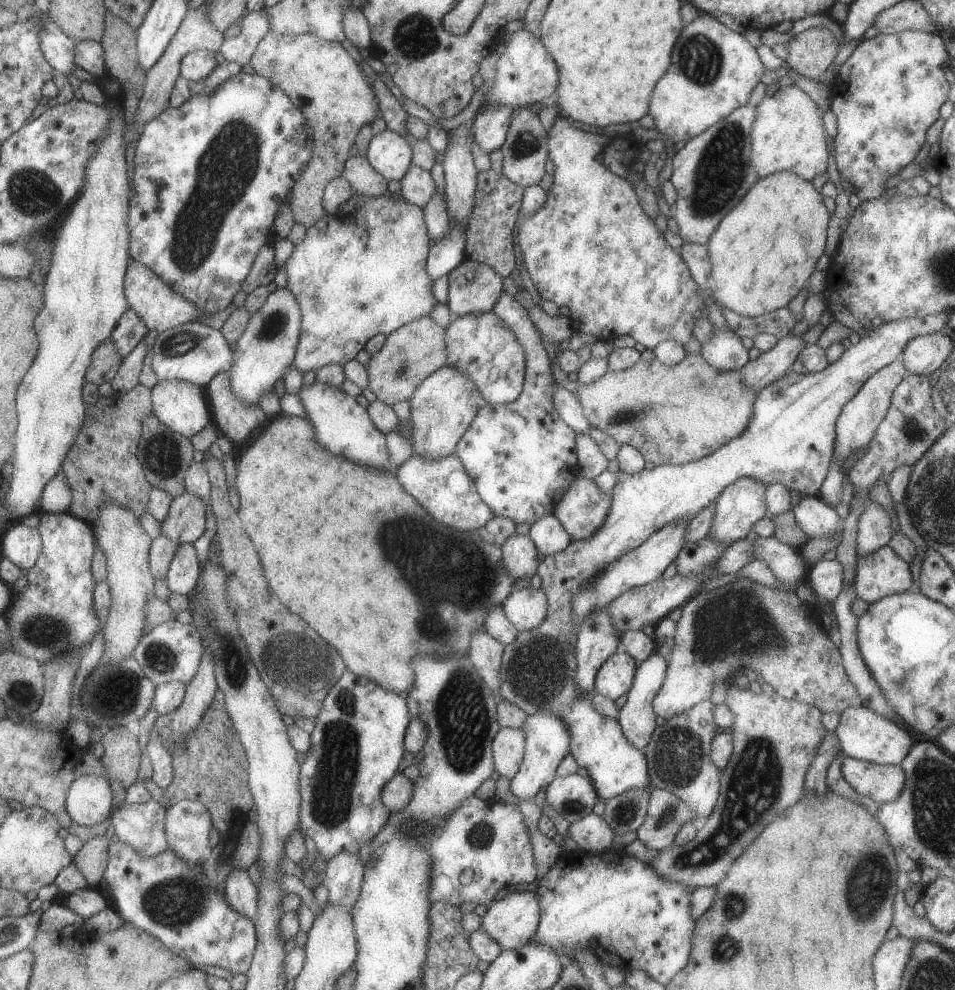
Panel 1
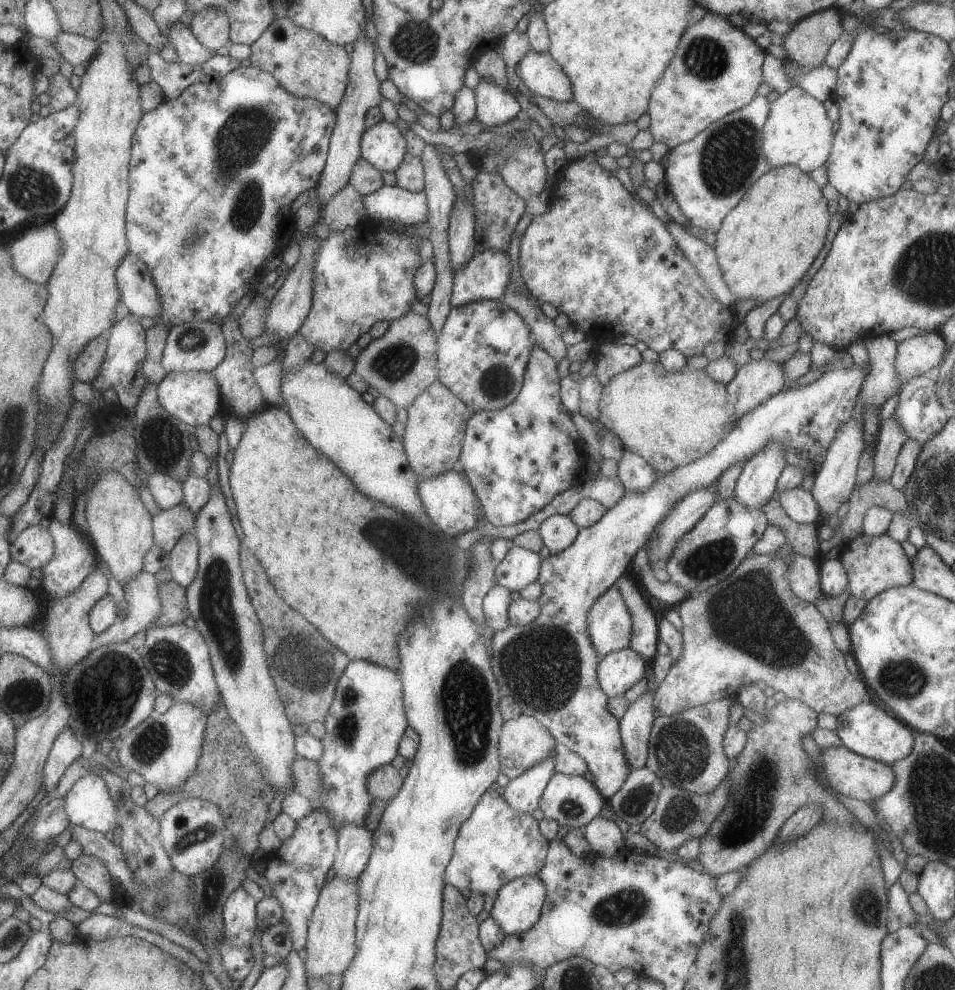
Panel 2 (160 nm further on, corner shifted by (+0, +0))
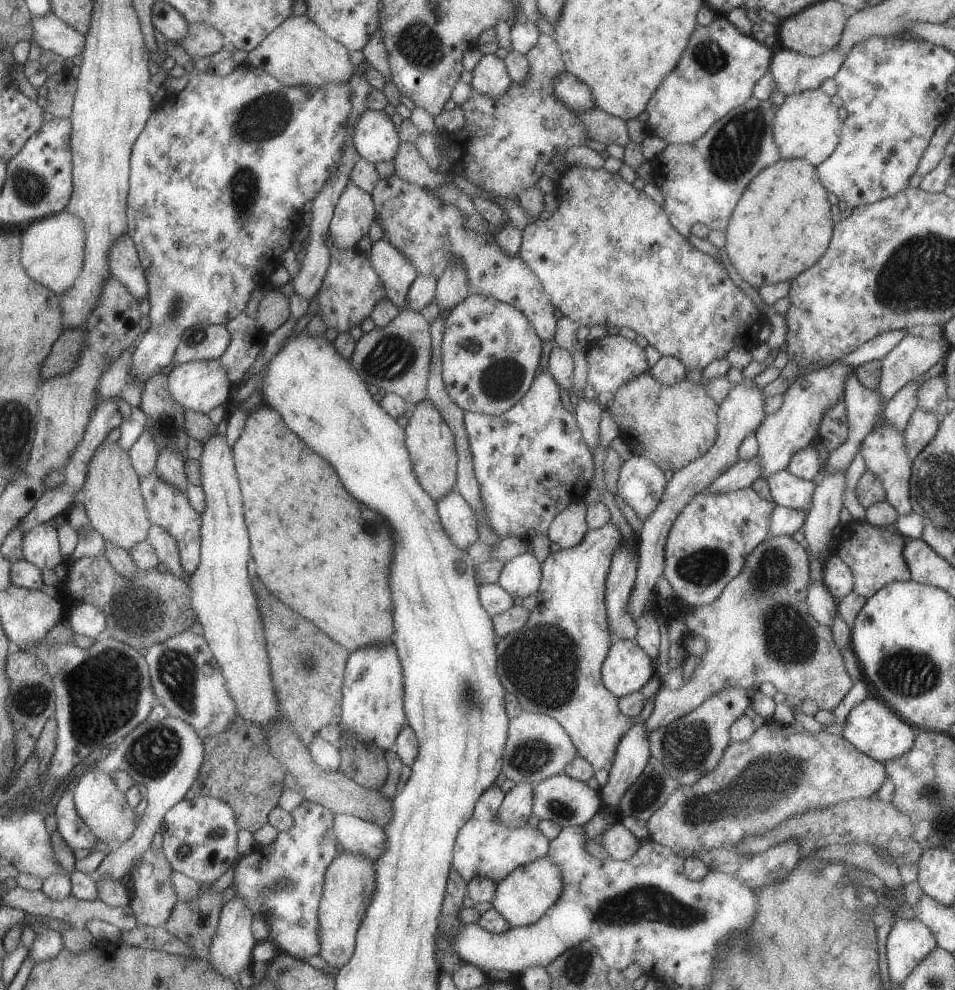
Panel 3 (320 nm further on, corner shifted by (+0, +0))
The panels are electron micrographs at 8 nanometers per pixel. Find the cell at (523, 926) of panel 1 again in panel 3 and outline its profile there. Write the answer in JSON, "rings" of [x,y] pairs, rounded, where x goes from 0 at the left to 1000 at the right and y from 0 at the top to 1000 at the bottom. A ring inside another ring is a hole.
{"rings":[[[573,865],[538,877],[527,889],[519,893],[515,916],[531,929],[535,936],[545,936],[562,931],[566,924],[581,913],[590,897],[585,876]]]}

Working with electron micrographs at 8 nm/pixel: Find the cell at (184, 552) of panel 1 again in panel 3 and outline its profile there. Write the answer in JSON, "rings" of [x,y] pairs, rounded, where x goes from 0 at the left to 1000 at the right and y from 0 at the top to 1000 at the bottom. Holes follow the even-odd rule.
{"rings":[[[162,473],[146,484],[148,501],[159,529],[169,530],[182,542],[188,562],[188,569],[196,580],[206,574],[209,567],[209,519],[206,519],[193,496],[174,488],[163,478]]]}

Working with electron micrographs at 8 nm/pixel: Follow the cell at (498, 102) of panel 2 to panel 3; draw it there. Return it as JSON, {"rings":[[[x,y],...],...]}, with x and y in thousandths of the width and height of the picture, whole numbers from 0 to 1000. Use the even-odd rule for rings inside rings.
{"rings":[[[518,54],[504,56],[492,74],[493,89],[514,99],[524,98],[536,84],[528,60]]]}

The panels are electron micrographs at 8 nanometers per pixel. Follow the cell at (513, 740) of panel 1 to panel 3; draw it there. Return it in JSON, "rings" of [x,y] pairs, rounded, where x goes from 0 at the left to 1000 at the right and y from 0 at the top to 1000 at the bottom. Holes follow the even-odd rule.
{"rings":[[[548,717],[538,724],[532,724],[532,738],[524,776],[529,786],[538,791],[563,793],[573,785],[590,782],[591,774],[604,764],[596,742],[580,725],[569,720],[553,720]]]}

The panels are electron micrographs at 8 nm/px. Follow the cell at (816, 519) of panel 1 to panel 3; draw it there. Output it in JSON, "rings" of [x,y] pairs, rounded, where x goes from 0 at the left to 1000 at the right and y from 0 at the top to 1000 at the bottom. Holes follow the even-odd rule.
{"rings":[[[823,473],[806,479],[802,483],[806,503],[816,511],[842,515],[850,509],[851,486],[830,481]]]}

